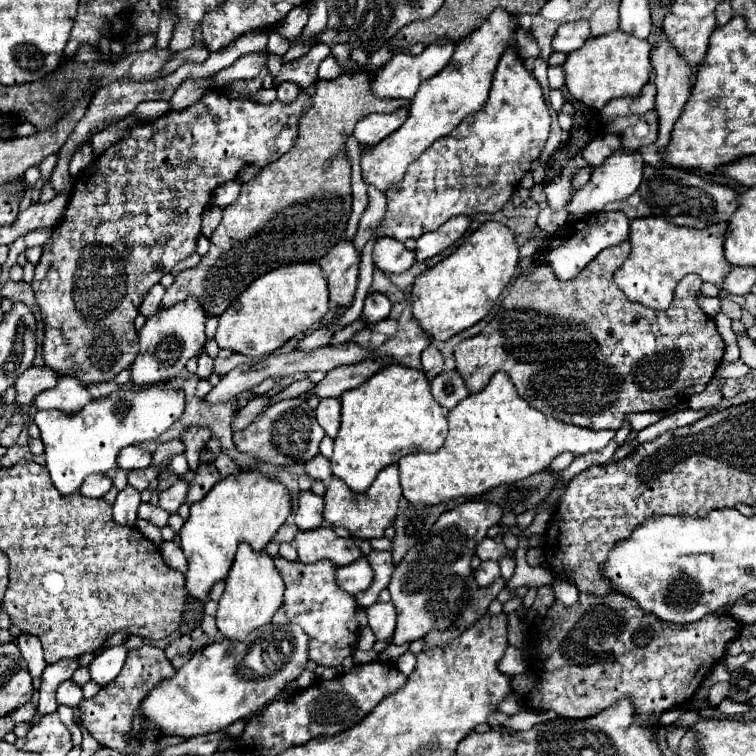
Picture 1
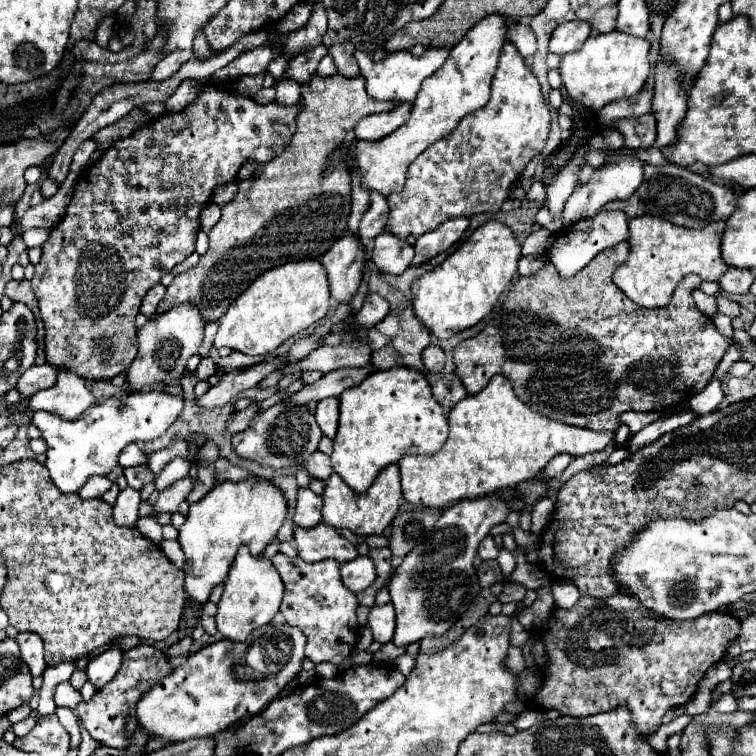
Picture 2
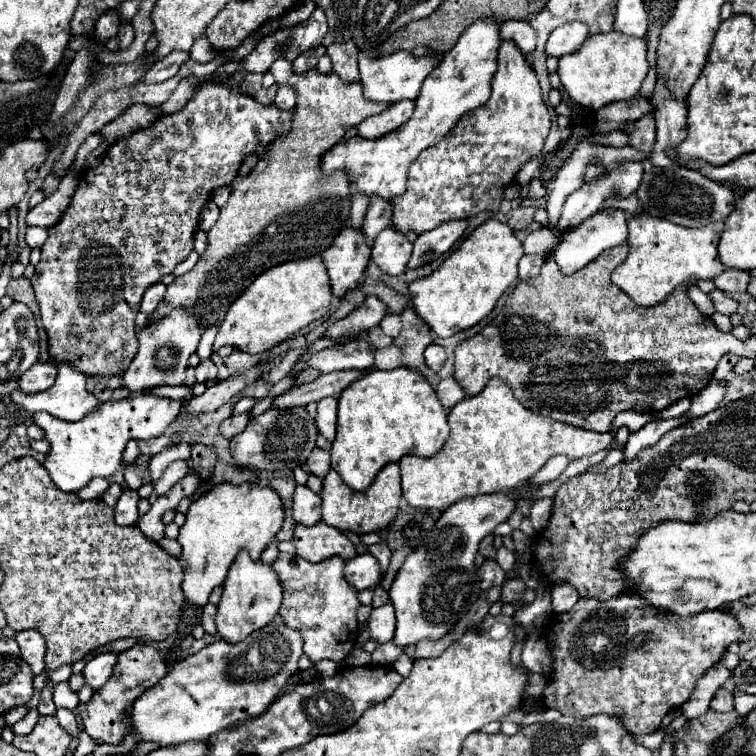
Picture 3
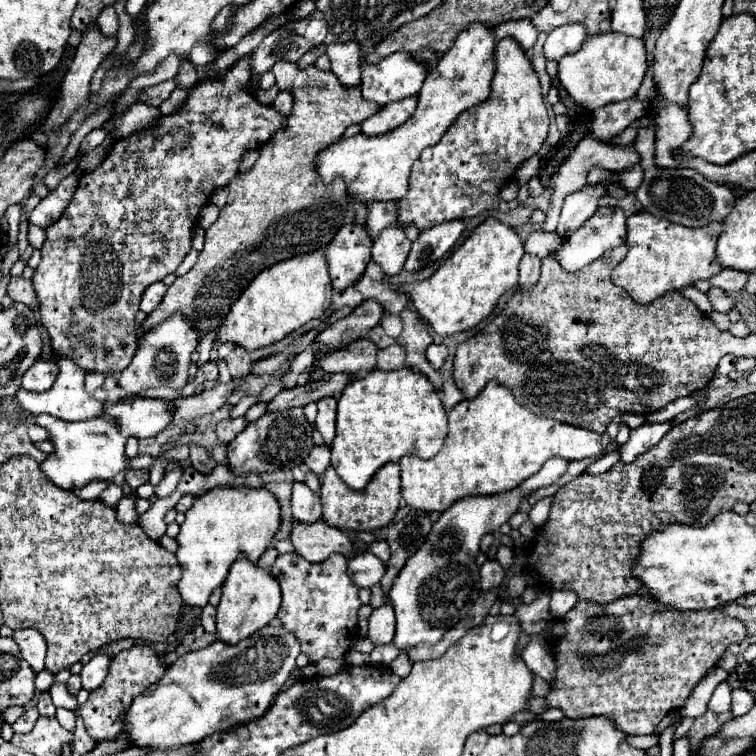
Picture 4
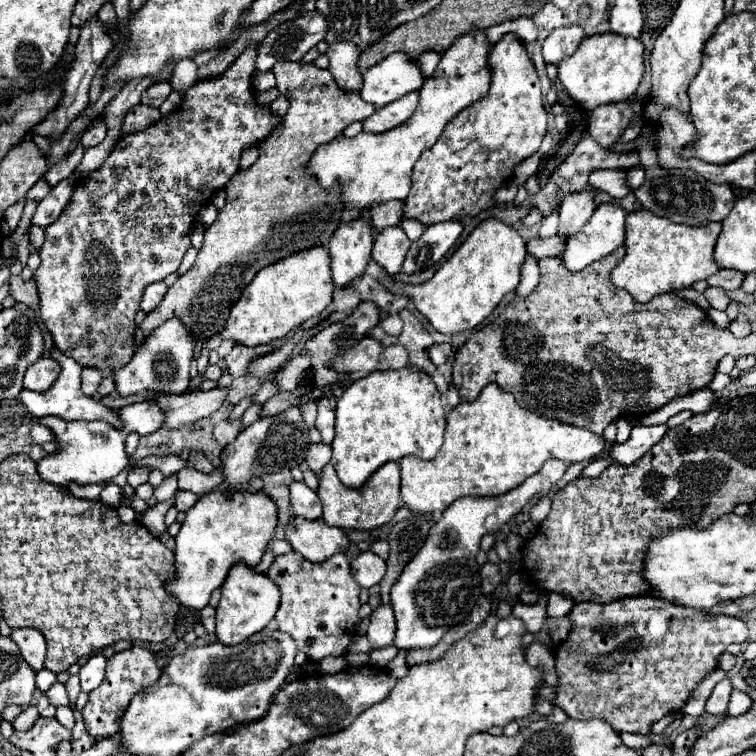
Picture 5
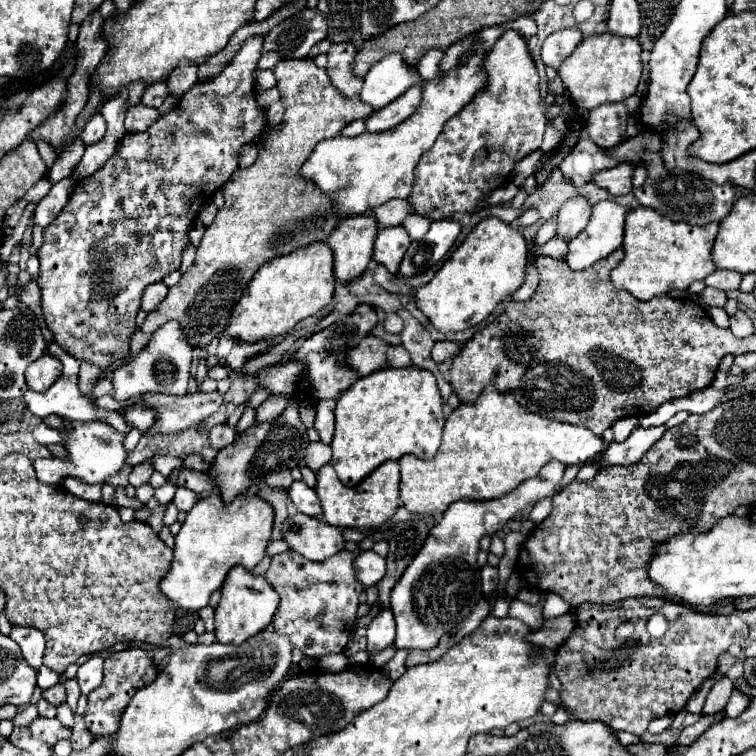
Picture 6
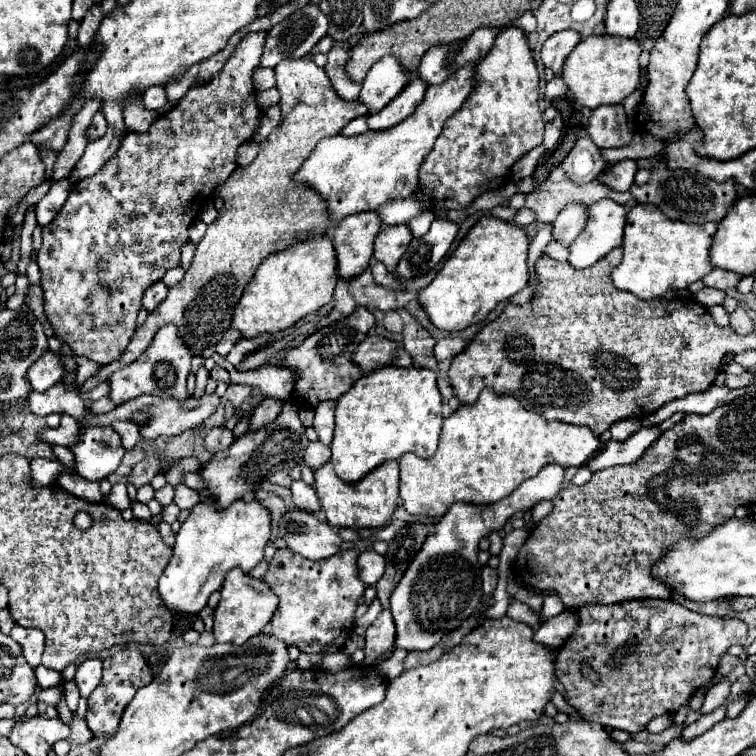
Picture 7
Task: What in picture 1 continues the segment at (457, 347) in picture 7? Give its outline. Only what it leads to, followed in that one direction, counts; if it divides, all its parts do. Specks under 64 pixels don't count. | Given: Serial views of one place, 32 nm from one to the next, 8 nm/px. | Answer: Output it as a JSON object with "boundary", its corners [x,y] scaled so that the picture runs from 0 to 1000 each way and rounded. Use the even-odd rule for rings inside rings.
{"boundary":[[[566,458],[561,466],[558,466],[558,484],[561,484],[561,492],[566,500],[574,500],[585,492],[585,484],[587,484],[587,471],[585,466],[577,460],[577,458]]]}

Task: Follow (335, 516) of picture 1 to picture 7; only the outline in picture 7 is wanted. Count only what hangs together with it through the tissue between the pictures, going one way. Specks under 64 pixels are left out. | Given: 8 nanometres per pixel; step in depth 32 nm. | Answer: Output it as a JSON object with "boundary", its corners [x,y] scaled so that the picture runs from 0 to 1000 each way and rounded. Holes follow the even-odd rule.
{"boundary":[[[513,608],[513,614],[503,614],[503,619],[495,619],[481,635],[474,635],[471,640],[460,640],[450,635],[439,619],[439,611],[423,616],[415,624],[415,648],[421,653],[421,661],[426,667],[426,677],[437,696],[444,698],[505,698],[526,661],[526,611]]]}

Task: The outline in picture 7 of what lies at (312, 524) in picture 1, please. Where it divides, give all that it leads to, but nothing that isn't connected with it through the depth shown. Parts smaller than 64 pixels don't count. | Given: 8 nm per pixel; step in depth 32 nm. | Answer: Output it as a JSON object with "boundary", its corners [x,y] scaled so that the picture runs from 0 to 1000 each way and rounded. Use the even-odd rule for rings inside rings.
{"boundary":[[[402,635],[386,638],[384,648],[386,648],[389,667],[399,669],[399,675],[405,675],[405,677],[421,677],[423,675],[423,664],[421,664],[421,656],[418,656],[415,646],[407,643]]]}

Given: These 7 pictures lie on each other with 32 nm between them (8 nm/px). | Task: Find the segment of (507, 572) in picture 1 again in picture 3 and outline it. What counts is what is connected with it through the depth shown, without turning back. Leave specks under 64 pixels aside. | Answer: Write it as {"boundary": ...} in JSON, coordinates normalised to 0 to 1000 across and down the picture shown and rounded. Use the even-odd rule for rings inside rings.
{"boundary":[[[667,722],[656,730],[656,743],[664,749],[664,754],[667,757],[672,757],[677,749],[680,749],[680,743],[683,743],[683,738],[680,738],[680,733],[675,730],[675,728],[669,728]]]}

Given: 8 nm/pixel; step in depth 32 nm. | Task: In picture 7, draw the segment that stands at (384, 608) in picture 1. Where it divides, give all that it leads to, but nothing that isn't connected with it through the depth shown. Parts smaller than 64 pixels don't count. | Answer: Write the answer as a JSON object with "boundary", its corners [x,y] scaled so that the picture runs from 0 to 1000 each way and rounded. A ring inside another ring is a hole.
{"boundary":[[[505,807],[503,815],[484,833],[484,870],[481,878],[492,881],[511,862],[521,860],[521,820],[516,807]]]}

